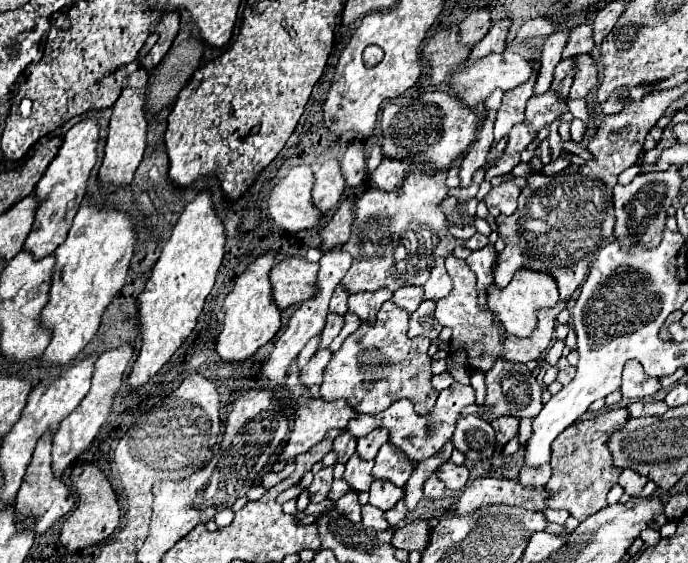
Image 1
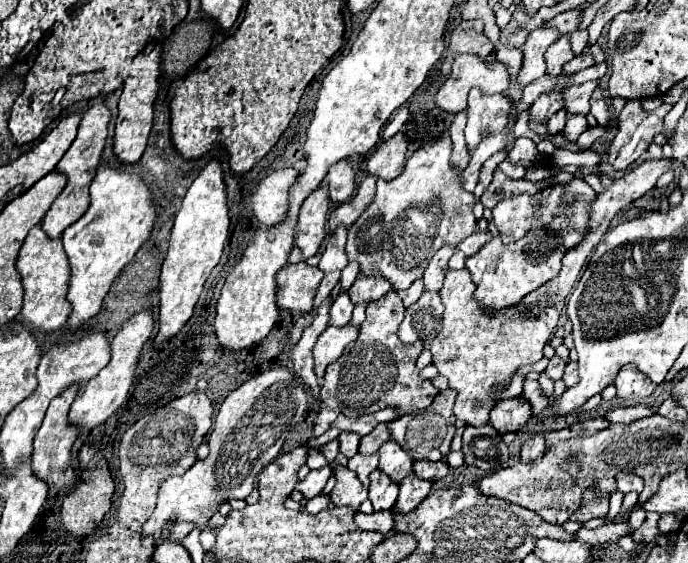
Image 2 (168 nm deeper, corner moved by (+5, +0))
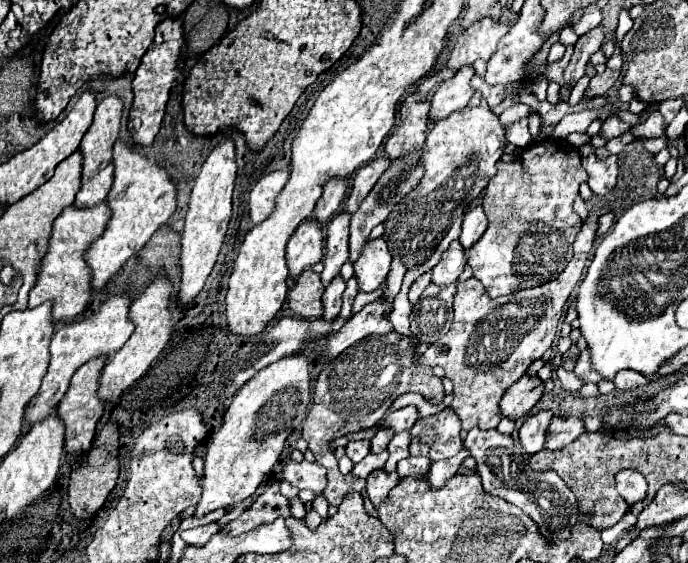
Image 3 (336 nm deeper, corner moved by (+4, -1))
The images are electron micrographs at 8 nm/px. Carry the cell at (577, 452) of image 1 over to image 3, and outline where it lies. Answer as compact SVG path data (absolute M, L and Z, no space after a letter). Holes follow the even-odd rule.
M554 416L546 430L546 448L556 450L570 444L576 436L584 432L584 422L580 418L560 418Z

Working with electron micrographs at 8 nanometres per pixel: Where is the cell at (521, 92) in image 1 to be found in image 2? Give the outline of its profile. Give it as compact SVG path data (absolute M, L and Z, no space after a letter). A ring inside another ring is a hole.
M535 29L535 31L529 33L527 41L521 47L521 51L523 51L523 65L521 65L521 71L517 75L519 87L525 87L531 81L535 81L541 75L545 75L543 53L557 37L559 37L559 33L555 33L555 29Z

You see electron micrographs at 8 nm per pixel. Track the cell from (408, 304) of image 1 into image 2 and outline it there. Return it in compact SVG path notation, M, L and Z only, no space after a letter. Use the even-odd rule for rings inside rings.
M417 279L417 281L413 281L413 285L407 291L397 291L397 293L399 293L403 305L409 307L409 305L413 305L421 297L421 293L423 293L423 281Z

